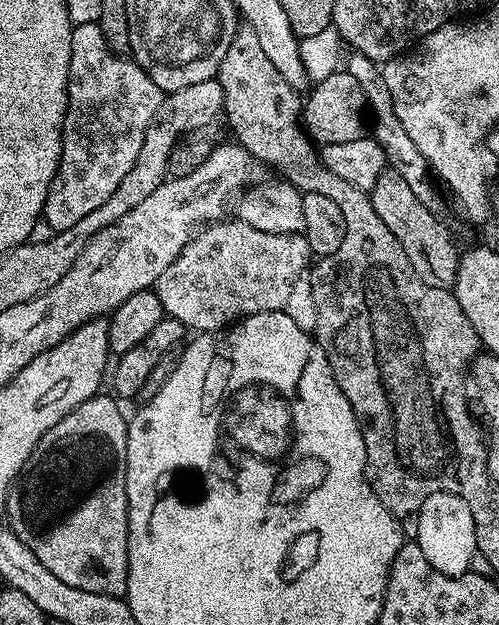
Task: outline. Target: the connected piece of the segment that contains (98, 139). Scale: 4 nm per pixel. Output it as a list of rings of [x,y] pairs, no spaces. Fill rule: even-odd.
[[[81,23],[72,28],[61,155],[43,204],[42,218],[53,230],[73,227],[121,187],[121,179],[133,171],[133,163],[141,155],[145,131],[153,123],[164,96],[138,61],[111,50],[97,23]]]

